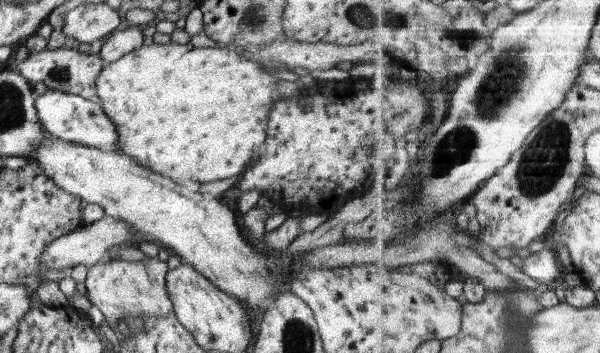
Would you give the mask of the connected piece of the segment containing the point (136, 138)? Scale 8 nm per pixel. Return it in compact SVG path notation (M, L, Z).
M215 41L216 47L194 47L191 42L177 44L153 44L142 45L139 49L134 49L123 55L117 61L104 66L101 73L96 76L97 96L103 101L104 112L109 119L117 126L118 131L118 149L128 156L131 156L135 163L149 168L158 174L169 177L174 182L179 183L185 179L209 183L209 181L219 181L219 179L229 179L233 175L244 173L244 170L252 165L253 155L257 157L257 151L264 147L266 140L266 129L268 124L268 115L272 111L273 104L278 99L277 84L280 81L276 75L269 74L265 68L262 68L257 62L243 55L244 49L233 43L221 43Z

